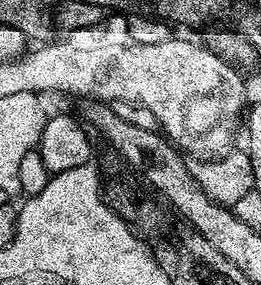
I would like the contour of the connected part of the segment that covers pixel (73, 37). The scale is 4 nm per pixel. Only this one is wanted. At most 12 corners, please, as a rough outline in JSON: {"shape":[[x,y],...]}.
{"shape":[[69,31],[91,98],[154,113],[193,160],[233,150],[245,76],[208,47]]}

